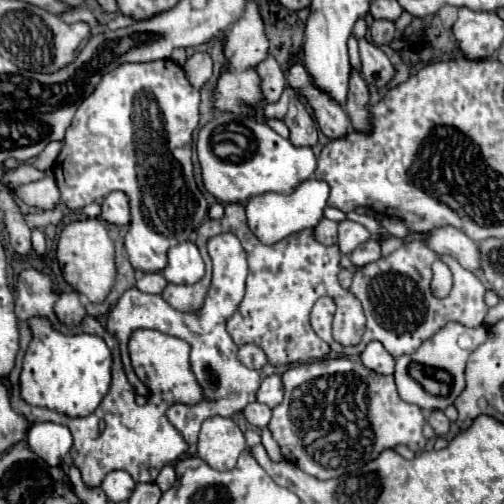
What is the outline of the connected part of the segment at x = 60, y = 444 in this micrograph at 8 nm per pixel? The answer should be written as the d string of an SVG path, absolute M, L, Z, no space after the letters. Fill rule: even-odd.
M34 423L28 429L26 439L30 449L52 467L60 465L60 461L70 451L74 441L70 429L56 423Z

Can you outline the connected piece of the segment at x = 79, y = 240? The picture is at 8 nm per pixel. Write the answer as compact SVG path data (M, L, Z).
M82 219L66 225L60 233L56 259L60 263L66 283L78 293L84 293L90 301L100 303L106 299L114 285L116 267L114 267L114 243L108 237L108 231L100 219Z

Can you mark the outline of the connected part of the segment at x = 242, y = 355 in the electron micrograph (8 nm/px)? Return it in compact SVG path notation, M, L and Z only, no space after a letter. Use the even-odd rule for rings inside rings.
M242 345L238 349L238 359L246 365L246 367L252 367L252 369L262 369L268 359L266 359L266 353L258 347L258 345Z

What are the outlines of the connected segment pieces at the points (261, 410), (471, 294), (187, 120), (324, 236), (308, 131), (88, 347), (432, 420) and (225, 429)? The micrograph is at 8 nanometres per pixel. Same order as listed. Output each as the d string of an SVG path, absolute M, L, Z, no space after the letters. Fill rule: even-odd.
M250 403L248 407L244 407L244 417L248 419L248 423L252 423L254 427L264 429L270 423L270 407L264 403Z
M412 241L408 245L402 245L394 253L390 253L386 259L368 263L354 273L350 293L362 301L368 319L360 345L342 347L332 339L330 325L334 317L335 303L328 296L320 297L312 307L310 313L312 329L338 355L360 355L370 341L380 341L392 357L400 357L400 355L414 353L422 341L430 339L436 331L440 331L450 321L456 321L464 327L480 327L488 313L488 307L484 303L484 291L486 291L484 283L472 271L460 267L456 259L452 259L450 255L442 255L438 259L442 259L452 269L454 287L448 297L436 299L430 293L430 279L432 279L430 265L436 261L436 257L438 253L434 253L424 241Z
M160 59L160 61L148 61L148 63L122 63L118 65L116 69L108 71L100 83L96 85L96 89L80 103L74 119L72 119L72 125L68 127L66 131L66 137L64 137L64 147L54 163L54 175L58 179L58 189L60 189L60 195L62 195L62 201L74 209L78 207L78 197L106 197L110 191L124 191L126 195L130 197L144 197L144 207L142 203L136 203L134 199L134 207L132 207L132 221L130 221L130 229L124 237L124 249L128 253L128 259L130 259L130 265L136 269L136 271L144 271L144 273L160 273L164 271L164 267L168 265L168 249L186 241L190 237L190 233L204 221L204 217L208 215L208 203L204 199L204 195L200 193L200 189L196 187L196 181L194 181L194 173L192 173L192 133L194 129L198 127L198 105L200 105L200 93L198 89L194 89L190 85L190 81L186 79L186 73L180 65L176 65L172 59Z
M322 219L320 227L314 229L316 239L324 245L336 245L338 243L338 223L330 221L330 219Z
M286 87L280 101L264 105L266 117L284 121L290 129L290 143L294 147L314 147L318 143L318 129L306 107L300 103L296 91Z
M52 325L32 327L32 341L22 367L22 399L30 405L42 405L70 417L90 415L110 389L112 355L106 343L96 335L66 337L52 329Z
M432 411L432 415L428 417L428 423L432 425L432 429L436 431L436 435L446 435L450 429L450 421L444 415L444 411Z
M212 417L202 423L198 437L198 455L212 469L234 469L240 453L246 449L246 439L240 427L226 417Z

